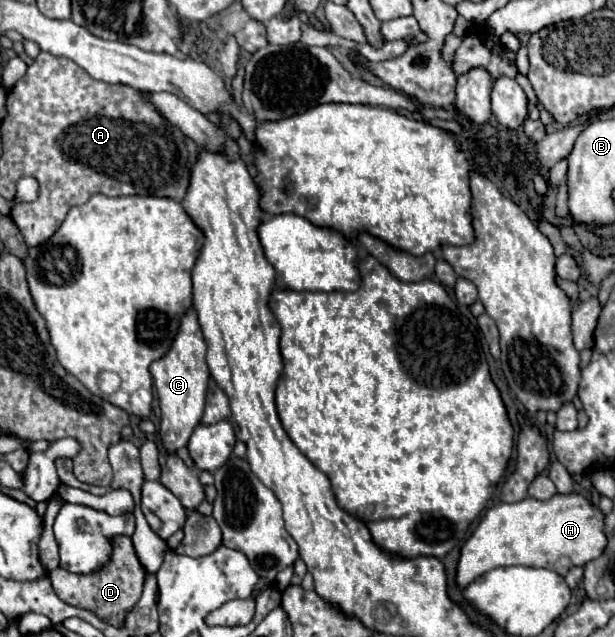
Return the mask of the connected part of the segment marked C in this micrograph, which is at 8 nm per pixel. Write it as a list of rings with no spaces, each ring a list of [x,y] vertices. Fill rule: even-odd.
[[[192,306],[184,312],[170,350],[164,354],[164,358],[156,360],[150,366],[150,374],[158,390],[159,405],[162,410],[162,422],[159,425],[162,444],[168,452],[176,452],[178,448],[188,444],[196,424],[200,424],[210,380],[210,372],[206,366],[206,342],[196,318],[196,310]]]

